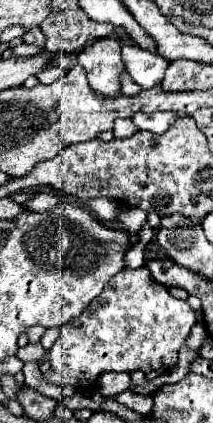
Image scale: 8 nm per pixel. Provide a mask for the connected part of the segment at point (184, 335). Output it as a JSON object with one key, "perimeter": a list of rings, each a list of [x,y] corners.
{"perimeter":[[[146,267],[120,271],[84,313],[60,327],[60,337],[50,349],[52,371],[42,379],[50,385],[70,385],[78,391],[88,391],[108,371],[170,373],[178,365],[178,351],[186,345],[194,323],[192,307],[172,297],[164,285],[150,277]]]}

